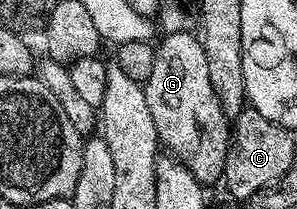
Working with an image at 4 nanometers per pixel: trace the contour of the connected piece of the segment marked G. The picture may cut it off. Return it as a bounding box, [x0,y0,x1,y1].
[144,32,230,187]

